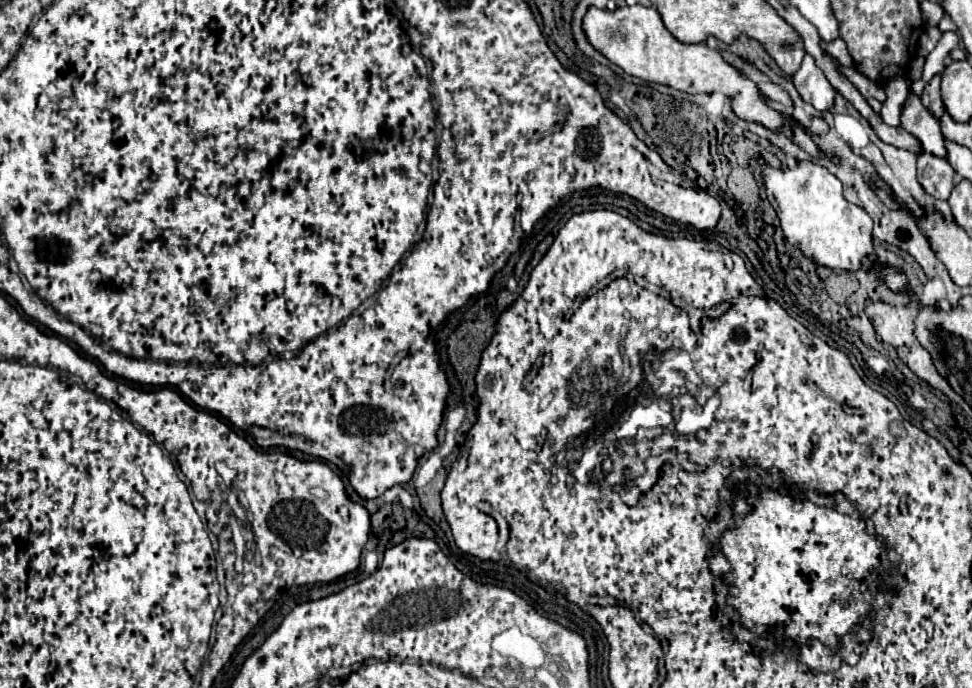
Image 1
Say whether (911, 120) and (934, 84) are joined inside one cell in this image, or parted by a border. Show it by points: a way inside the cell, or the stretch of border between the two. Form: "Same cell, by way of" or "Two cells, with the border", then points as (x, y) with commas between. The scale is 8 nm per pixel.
Two cells, with the border (920, 97), (926, 110), (939, 121)

